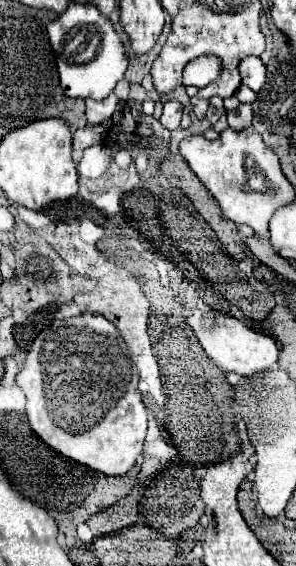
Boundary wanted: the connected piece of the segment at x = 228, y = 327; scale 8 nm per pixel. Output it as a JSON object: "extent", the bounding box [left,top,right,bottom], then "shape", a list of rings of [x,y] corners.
{"extent":[201,308,277,376],"shape":[[[209,308],[209,338],[203,336],[201,344],[207,356],[213,360],[213,364],[225,374],[235,372],[239,376],[253,376],[257,372],[271,370],[277,364],[277,344],[273,338],[255,332],[247,328],[241,320],[233,316],[225,316],[213,308]]]}

